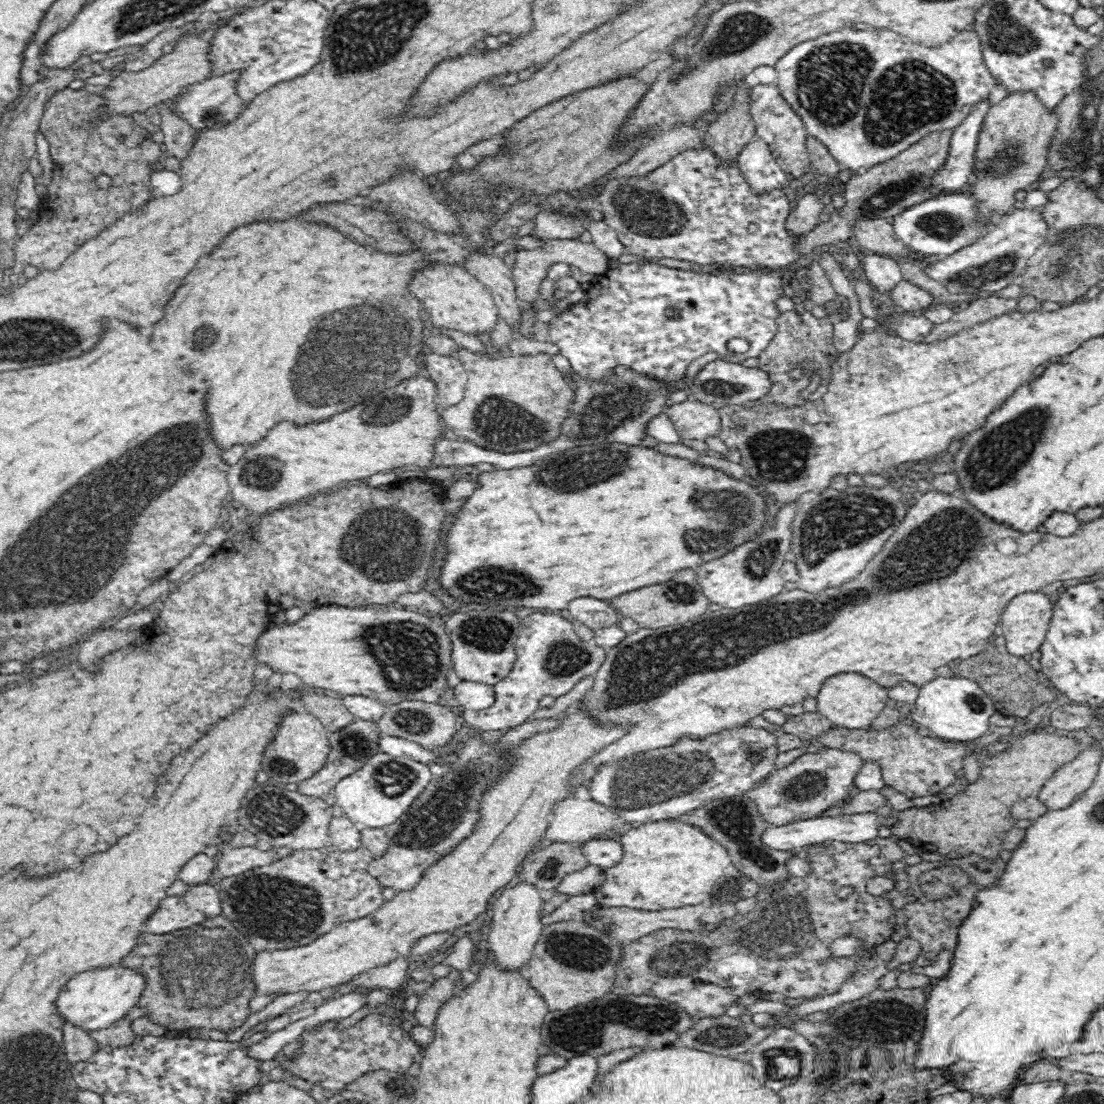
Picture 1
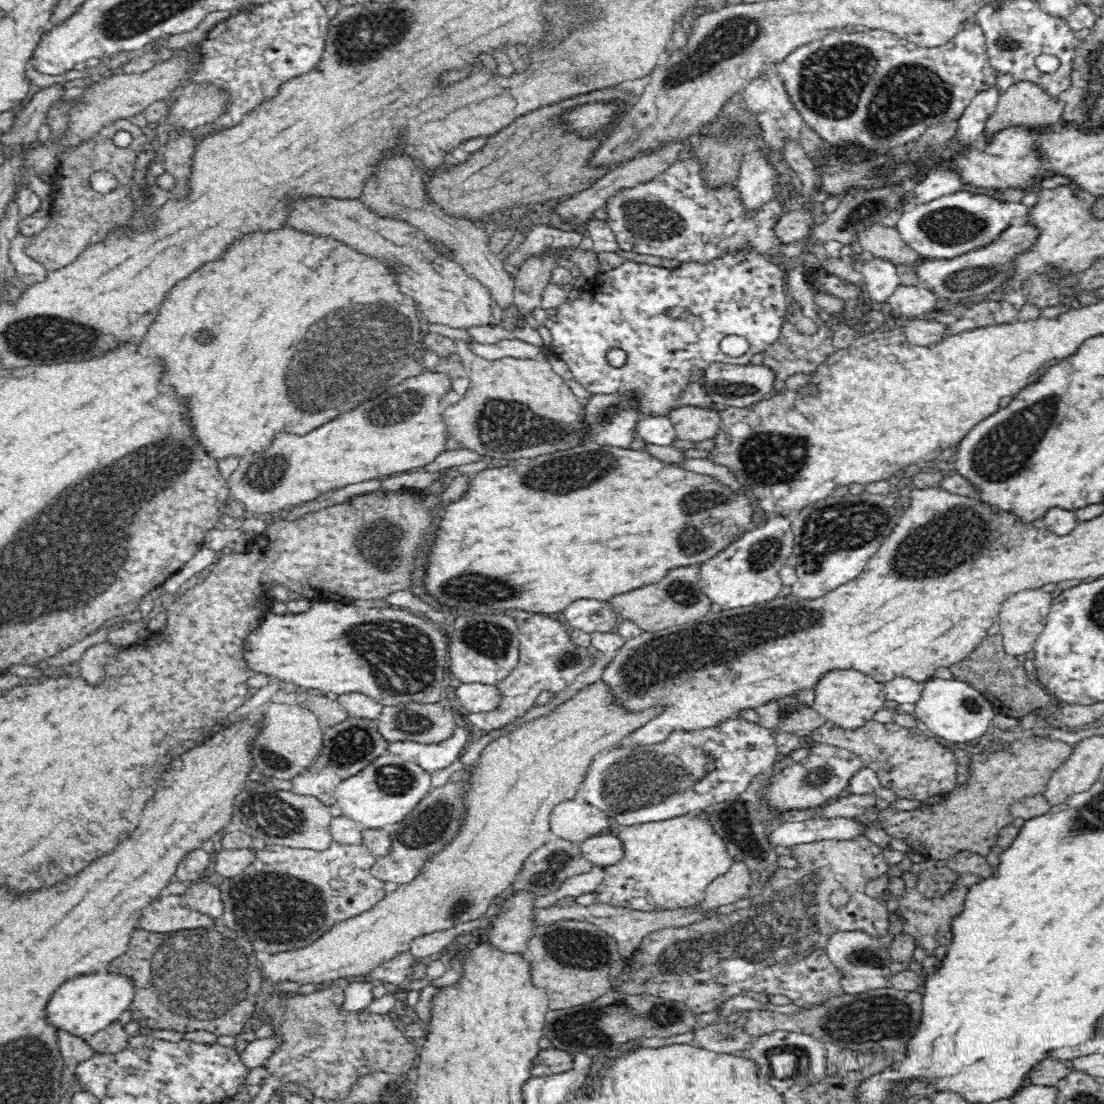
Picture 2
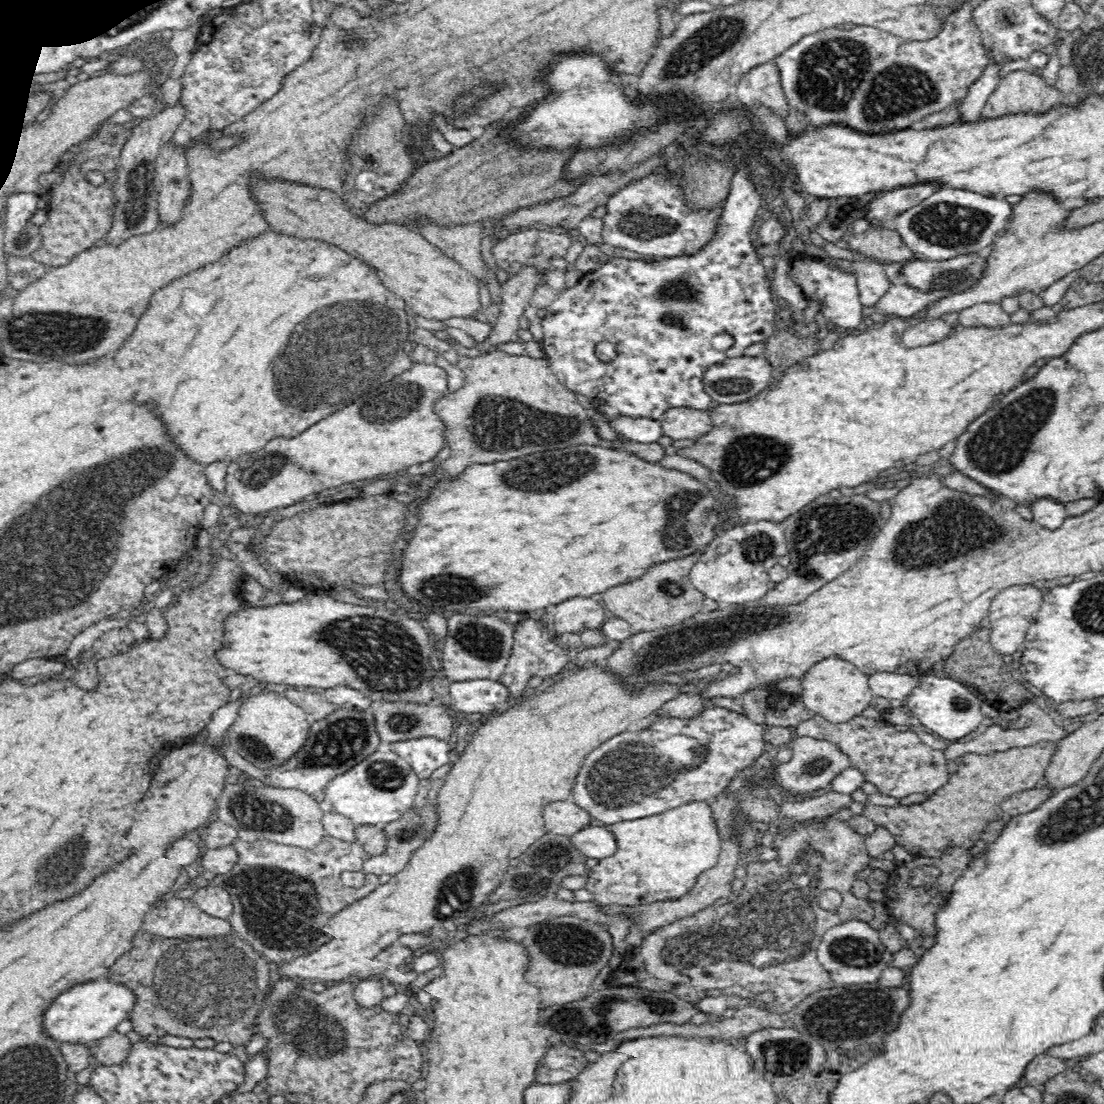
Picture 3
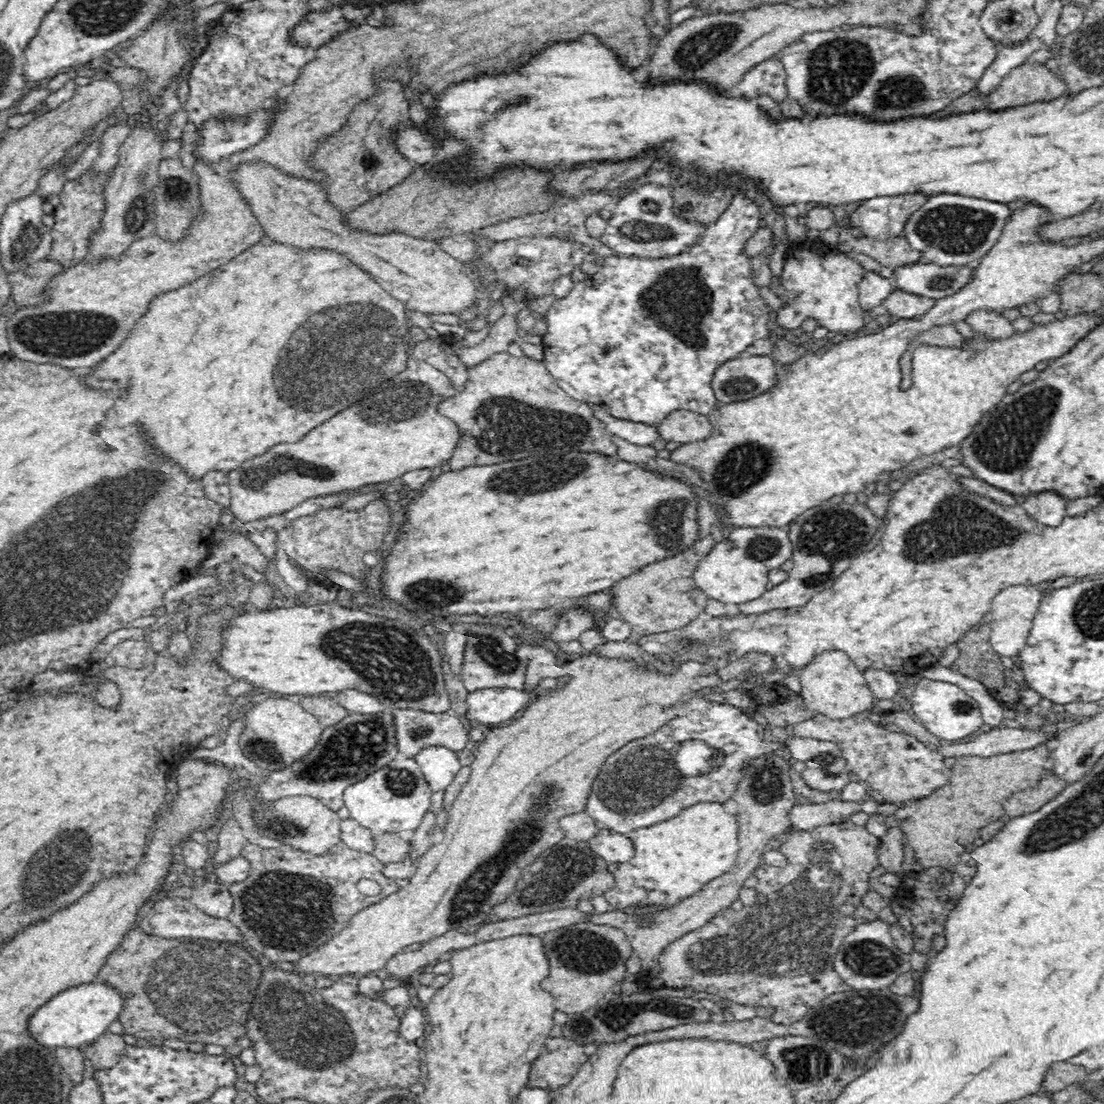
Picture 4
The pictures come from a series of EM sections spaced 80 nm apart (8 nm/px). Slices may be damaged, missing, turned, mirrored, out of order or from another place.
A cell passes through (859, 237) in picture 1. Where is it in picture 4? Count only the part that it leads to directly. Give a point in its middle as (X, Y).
(895, 252)

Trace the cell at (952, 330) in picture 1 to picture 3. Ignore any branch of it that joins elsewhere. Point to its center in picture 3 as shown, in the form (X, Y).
(982, 314)

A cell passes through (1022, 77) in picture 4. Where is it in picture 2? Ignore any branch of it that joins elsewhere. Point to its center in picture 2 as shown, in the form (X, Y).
(1024, 105)

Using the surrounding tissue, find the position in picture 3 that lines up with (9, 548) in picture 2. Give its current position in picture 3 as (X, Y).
(0, 544)

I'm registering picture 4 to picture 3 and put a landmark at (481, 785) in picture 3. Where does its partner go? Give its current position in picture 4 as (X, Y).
(497, 792)

